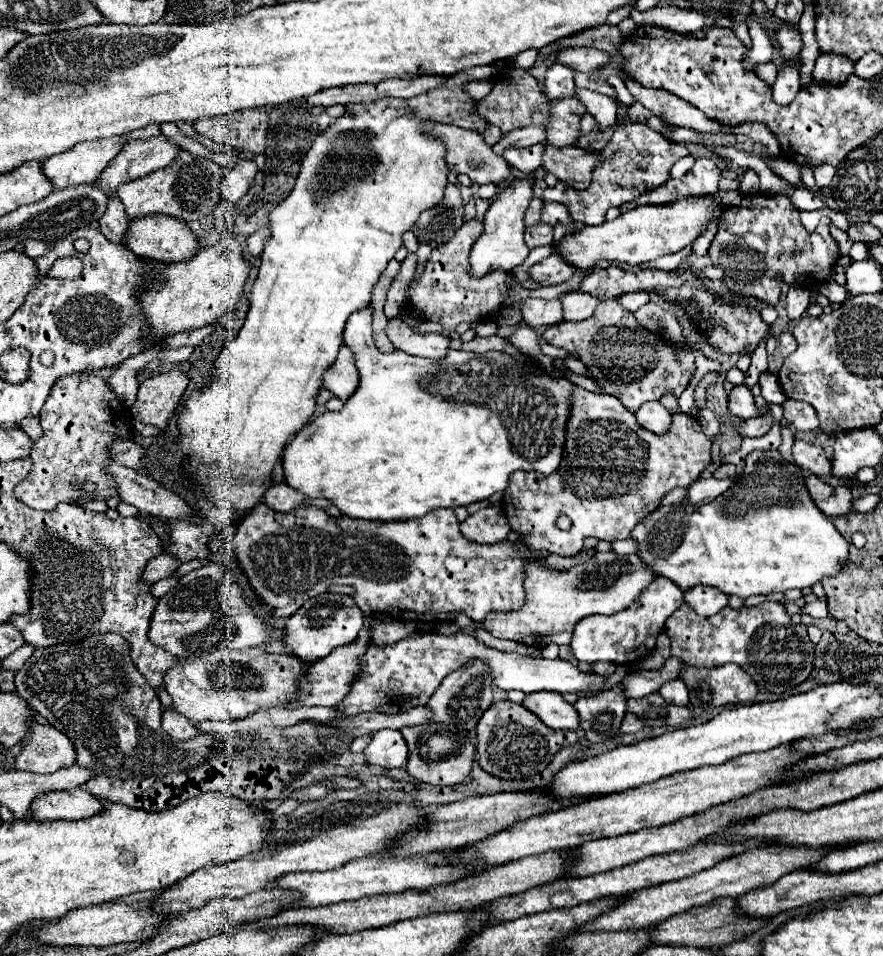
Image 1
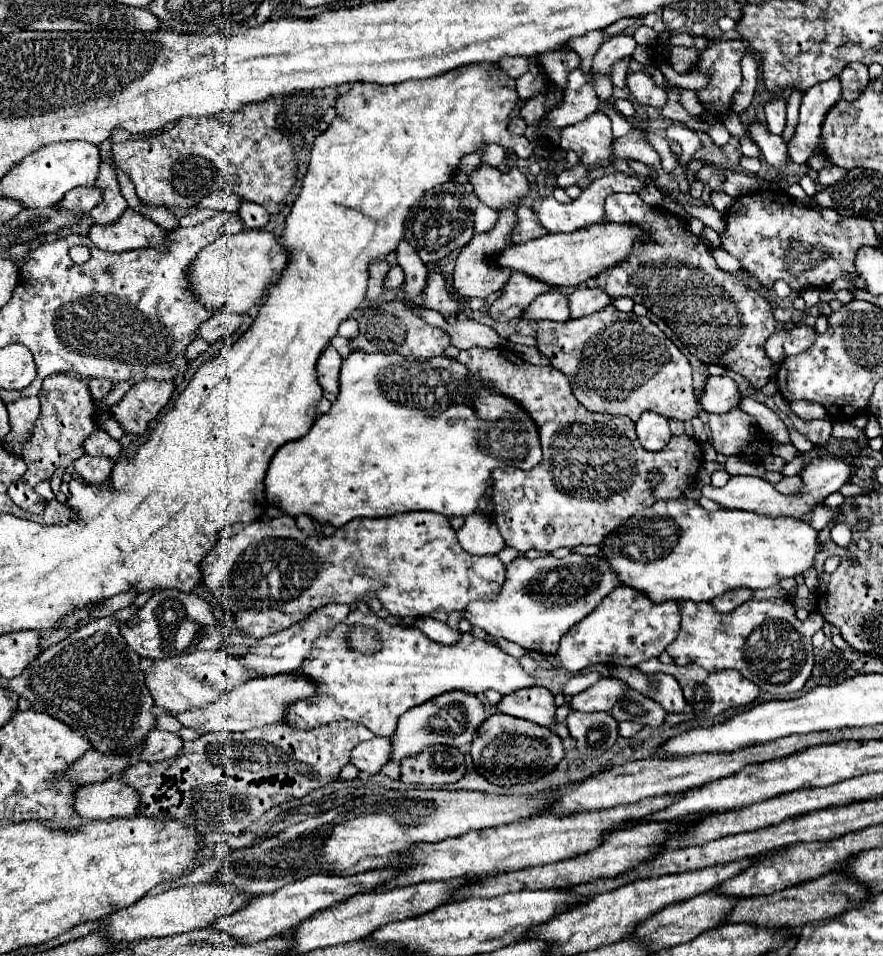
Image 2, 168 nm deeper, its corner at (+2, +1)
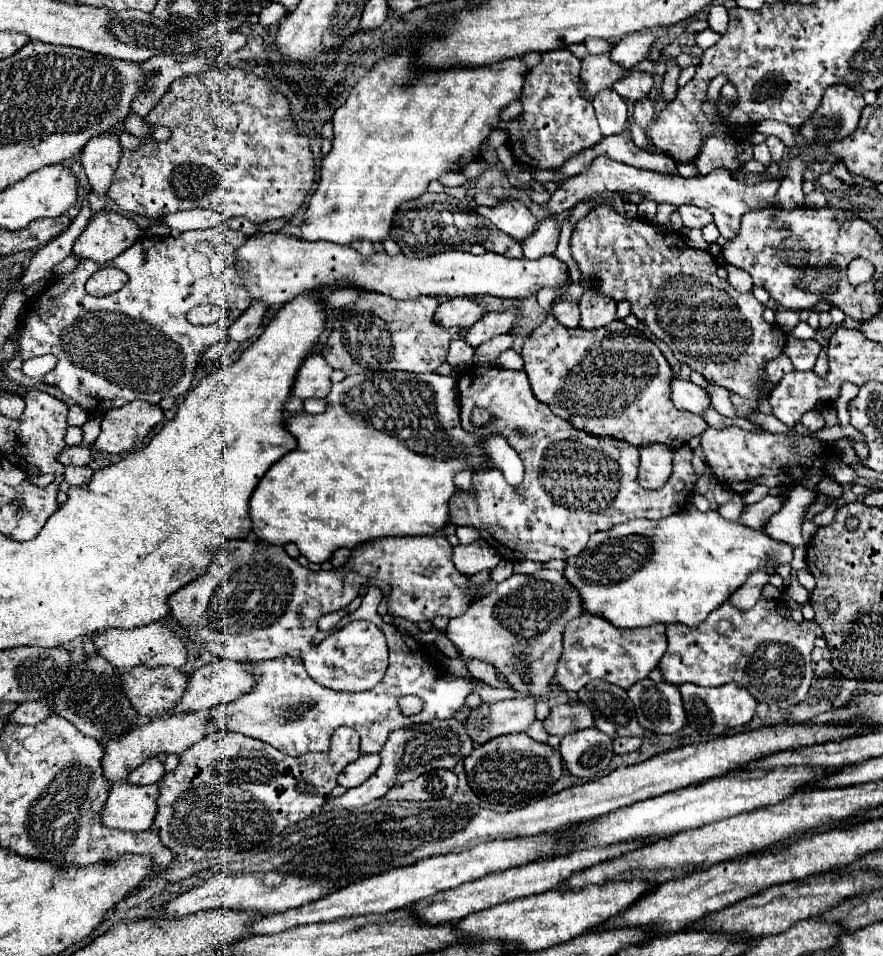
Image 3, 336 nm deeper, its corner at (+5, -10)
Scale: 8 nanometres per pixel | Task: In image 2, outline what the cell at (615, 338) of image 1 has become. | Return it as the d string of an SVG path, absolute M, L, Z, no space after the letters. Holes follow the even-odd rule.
M614 305L602 309L600 313L602 313L598 315L600 325L604 325L604 329L608 327L608 335L602 335L602 333L596 335L596 313L580 317L580 319L570 319L564 323L556 323L556 321L538 323L536 349L550 359L550 365L554 369L562 371L570 379L574 397L588 411L608 413L608 415L626 415L632 421L638 421L642 411L654 411L658 415L664 415L666 419L680 419L680 421L690 421L692 417L696 417L698 401L696 401L696 389L692 385L692 367L688 359L680 353L680 349L658 329L658 325L652 323L648 317L620 313L616 311ZM610 333L626 337L628 343L612 343L612 347L608 347L604 341L606 337L610 337Z

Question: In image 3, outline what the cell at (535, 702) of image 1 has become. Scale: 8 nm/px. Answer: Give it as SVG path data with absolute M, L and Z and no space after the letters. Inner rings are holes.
M521 696L495 704L481 704L467 718L467 734L483 744L491 738L525 732L535 722L535 698Z

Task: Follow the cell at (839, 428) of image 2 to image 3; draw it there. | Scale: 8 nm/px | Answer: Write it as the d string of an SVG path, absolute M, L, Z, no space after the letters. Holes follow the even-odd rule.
M757 412L755 416L751 416L749 418L751 422L755 422L755 424L759 424L763 430L767 430L767 432L779 432L779 434L785 434L785 436L791 436L791 428L787 428L779 418L775 418L775 416L765 416L765 414L761 414L761 412Z

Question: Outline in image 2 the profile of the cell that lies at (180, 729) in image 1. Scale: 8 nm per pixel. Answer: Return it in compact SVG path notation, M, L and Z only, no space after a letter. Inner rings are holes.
M150 731L150 735L146 735L146 747L142 747L142 755L140 759L146 763L158 763L158 761L166 761L172 759L182 747L182 739L176 733L168 733L168 731Z

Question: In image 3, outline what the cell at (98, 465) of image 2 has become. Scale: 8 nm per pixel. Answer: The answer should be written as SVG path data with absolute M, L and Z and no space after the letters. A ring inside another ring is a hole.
M65 466L65 482L71 486L79 486L79 484L87 484L93 478L93 470L91 468L83 468L83 466Z

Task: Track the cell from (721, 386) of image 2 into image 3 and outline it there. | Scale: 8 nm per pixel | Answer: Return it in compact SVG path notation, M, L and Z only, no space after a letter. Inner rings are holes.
M683 380L671 384L671 400L679 410L689 410L693 414L703 414L711 406L711 396L705 388Z

